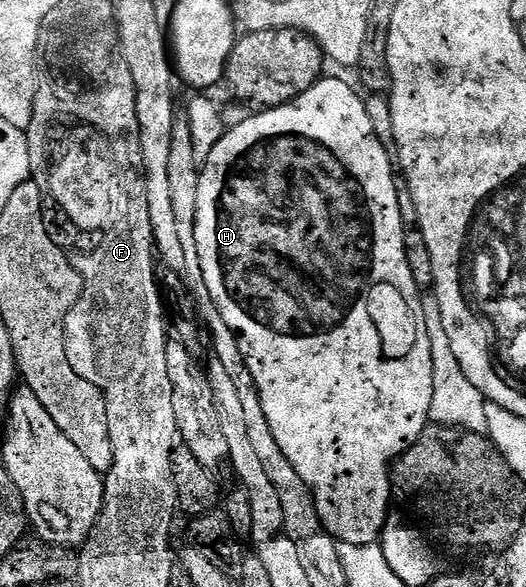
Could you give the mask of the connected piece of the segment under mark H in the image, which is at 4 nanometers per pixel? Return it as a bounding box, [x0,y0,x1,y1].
[194,76,432,546]

